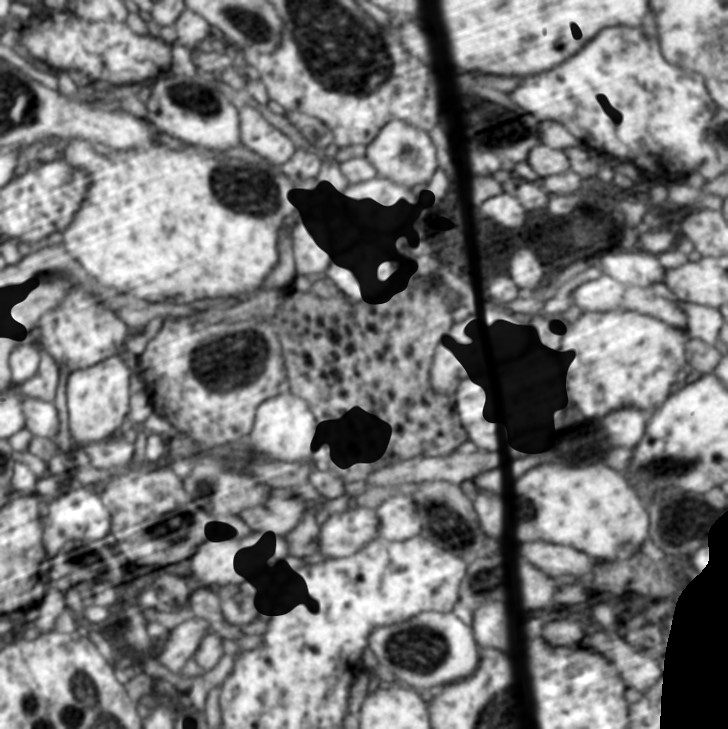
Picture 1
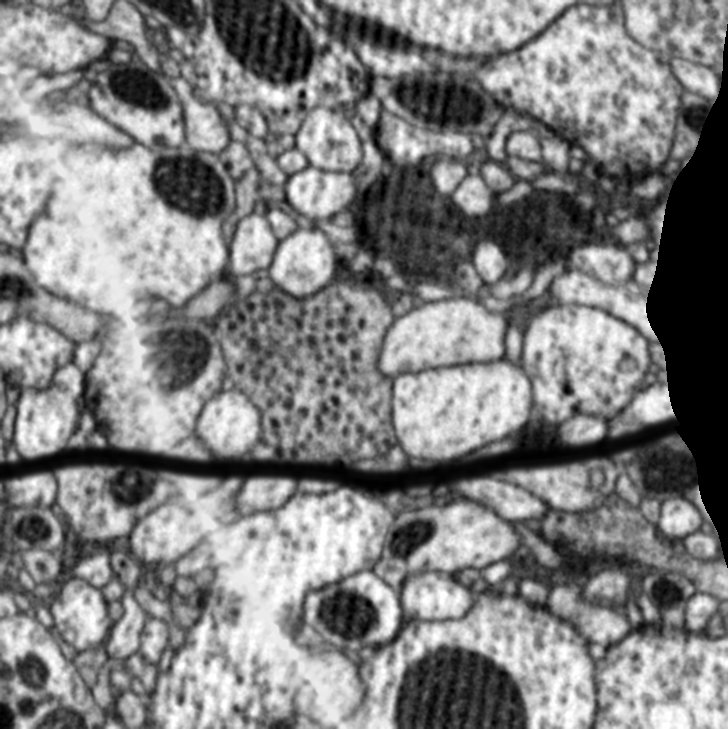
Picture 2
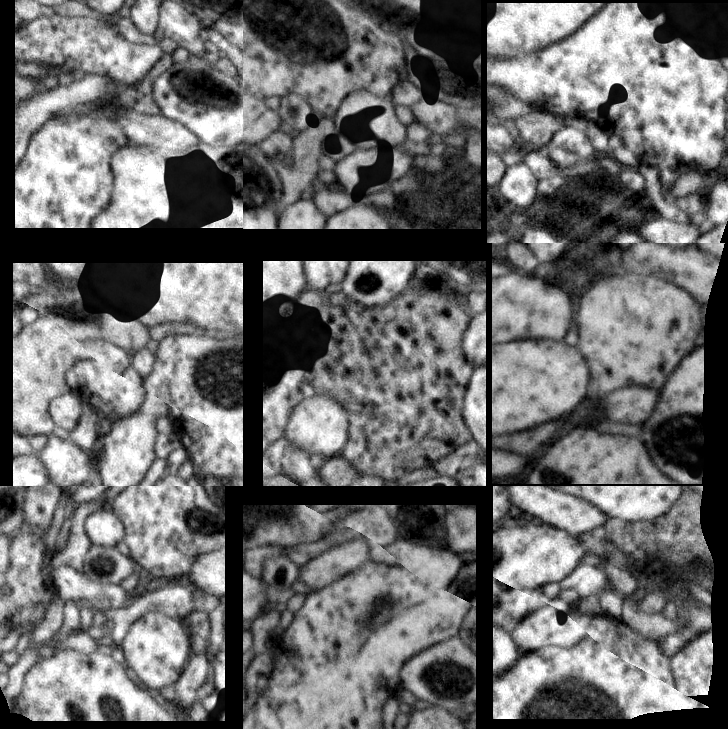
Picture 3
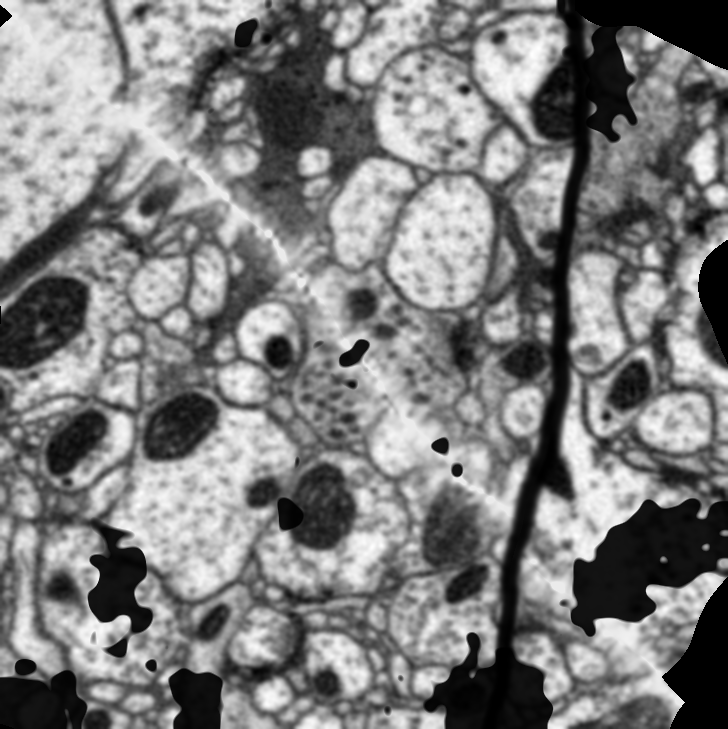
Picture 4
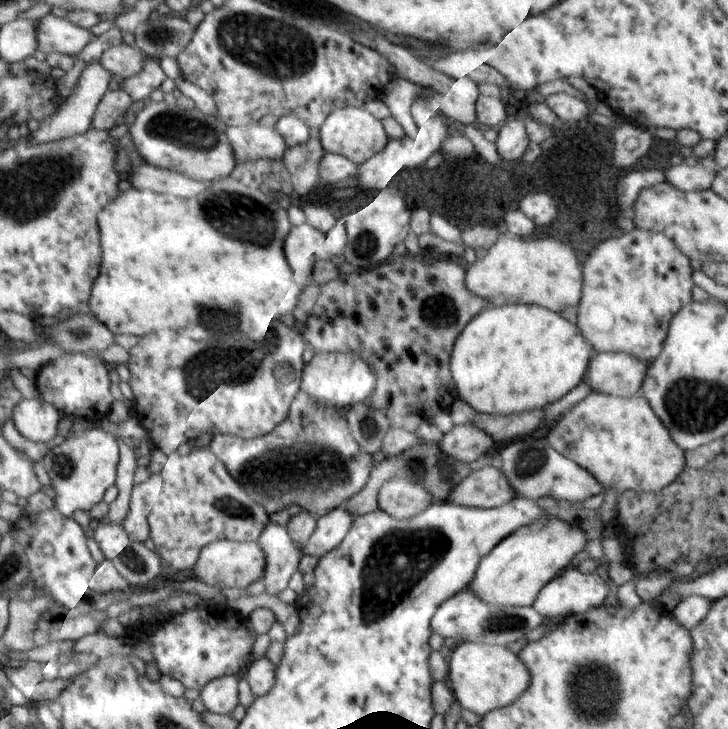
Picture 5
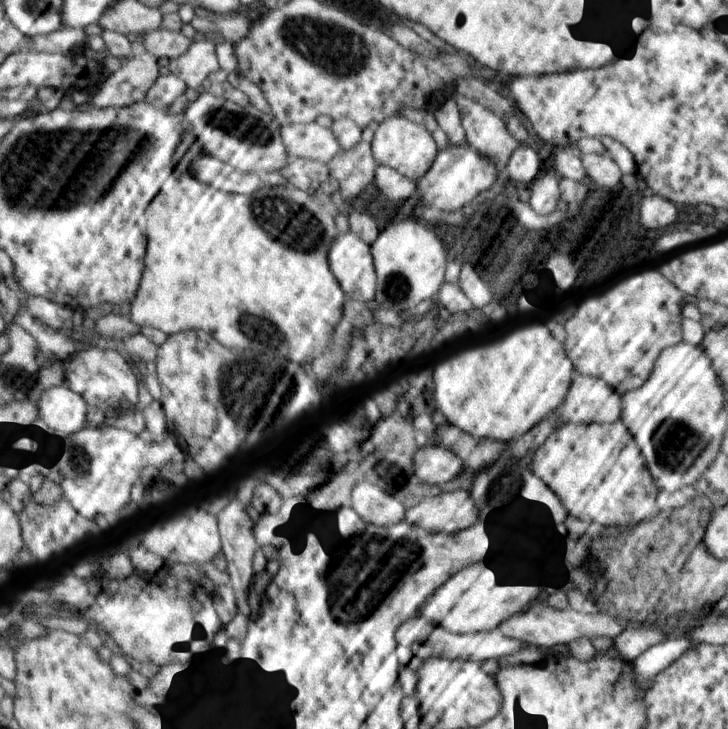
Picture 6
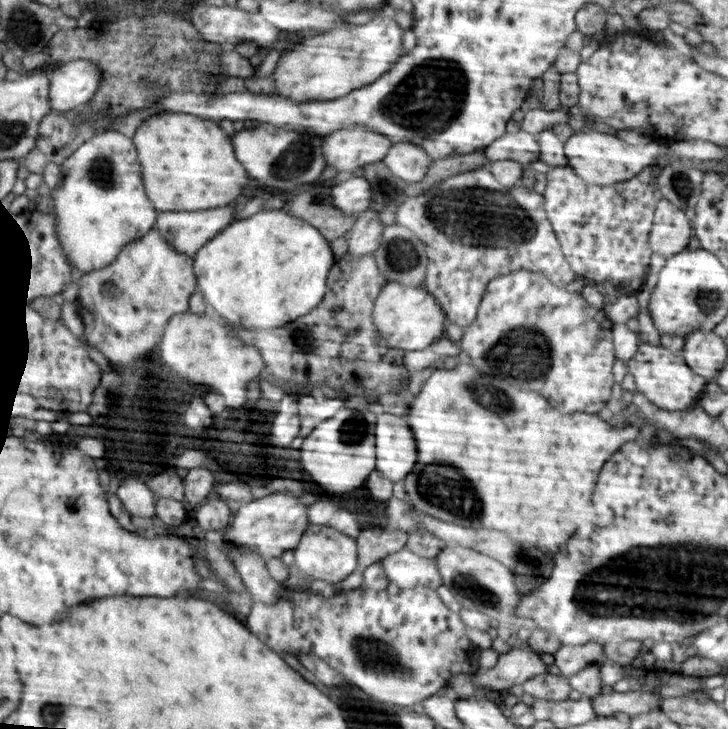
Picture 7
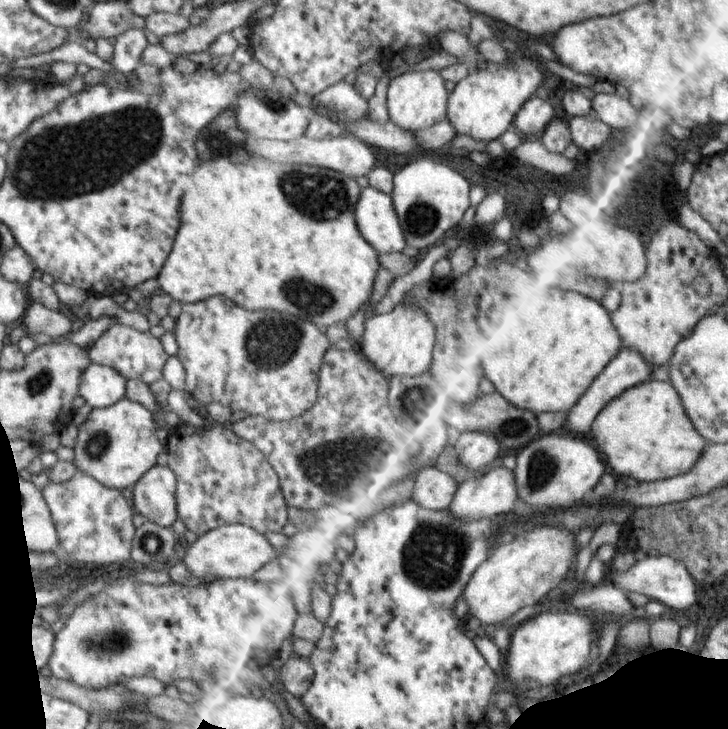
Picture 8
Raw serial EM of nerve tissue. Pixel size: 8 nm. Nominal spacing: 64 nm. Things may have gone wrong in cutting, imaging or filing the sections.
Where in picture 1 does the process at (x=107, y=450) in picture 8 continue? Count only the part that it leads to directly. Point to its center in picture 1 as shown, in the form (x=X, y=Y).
(x=97, y=399)

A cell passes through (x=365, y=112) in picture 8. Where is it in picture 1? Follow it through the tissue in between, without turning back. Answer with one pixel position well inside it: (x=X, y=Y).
(x=259, y=137)

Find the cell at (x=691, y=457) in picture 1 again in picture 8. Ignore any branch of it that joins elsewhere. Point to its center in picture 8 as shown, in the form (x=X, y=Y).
(x=723, y=384)

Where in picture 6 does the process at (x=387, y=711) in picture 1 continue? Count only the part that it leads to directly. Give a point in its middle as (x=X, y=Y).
(x=452, y=696)

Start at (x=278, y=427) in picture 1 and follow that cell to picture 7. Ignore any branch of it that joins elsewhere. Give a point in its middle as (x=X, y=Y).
(x=407, y=316)

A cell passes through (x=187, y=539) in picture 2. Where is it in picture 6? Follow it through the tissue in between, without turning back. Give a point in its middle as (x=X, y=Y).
(x=180, y=534)

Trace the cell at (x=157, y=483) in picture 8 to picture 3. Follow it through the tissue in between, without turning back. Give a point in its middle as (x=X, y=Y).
(x=104, y=529)

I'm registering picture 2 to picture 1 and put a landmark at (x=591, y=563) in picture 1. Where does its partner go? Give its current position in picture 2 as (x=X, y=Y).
(x=563, y=514)

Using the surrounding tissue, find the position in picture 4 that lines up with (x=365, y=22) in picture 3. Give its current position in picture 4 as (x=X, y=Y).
(x=67, y=259)

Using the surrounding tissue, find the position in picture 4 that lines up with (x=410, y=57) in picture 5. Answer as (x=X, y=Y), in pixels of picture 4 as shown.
(x=112, y=195)

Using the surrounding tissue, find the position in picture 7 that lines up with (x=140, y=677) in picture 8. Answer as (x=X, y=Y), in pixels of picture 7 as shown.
(x=727, y=60)

